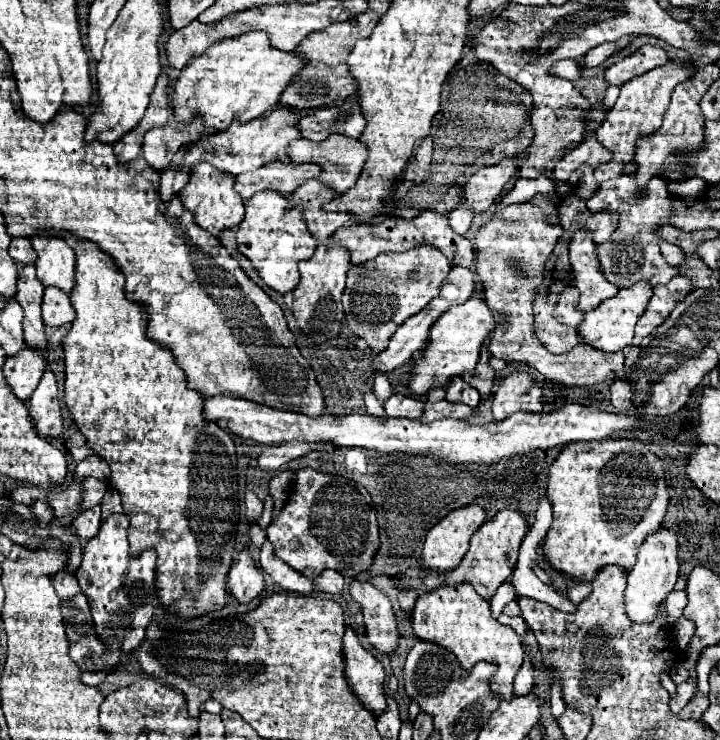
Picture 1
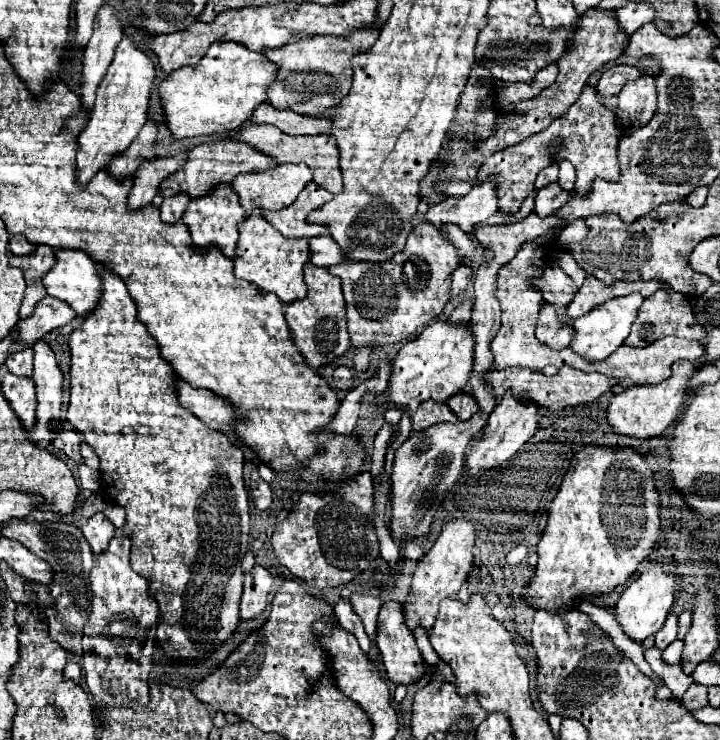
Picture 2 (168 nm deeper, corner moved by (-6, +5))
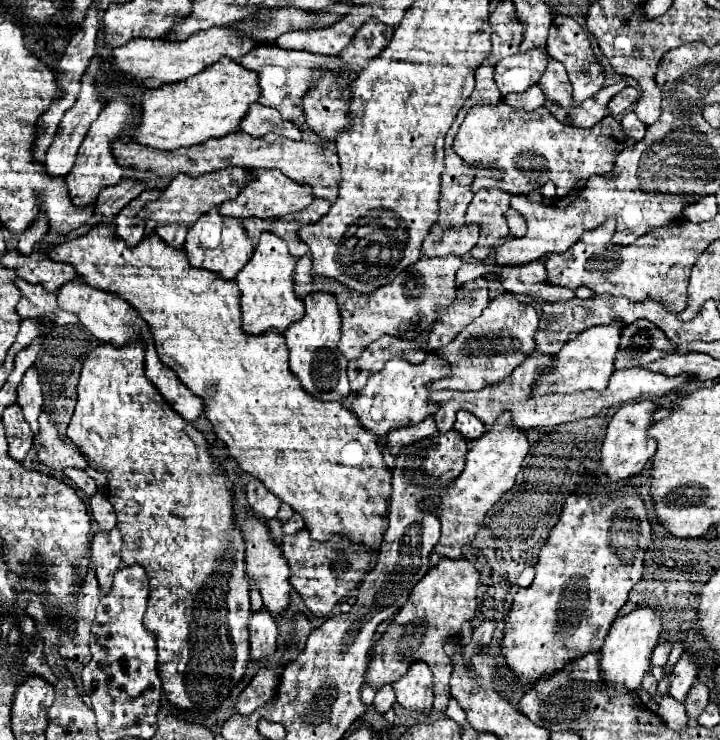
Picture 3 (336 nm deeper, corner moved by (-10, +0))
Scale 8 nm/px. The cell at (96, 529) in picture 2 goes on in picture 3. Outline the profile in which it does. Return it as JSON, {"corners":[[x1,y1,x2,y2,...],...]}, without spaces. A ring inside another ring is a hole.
{"corners":[[112,528,110,532,96,532,90,542,92,548,92,566,96,570,96,578,104,592,108,592,108,586,112,586,112,576,116,568,122,566,122,536,118,528]]}

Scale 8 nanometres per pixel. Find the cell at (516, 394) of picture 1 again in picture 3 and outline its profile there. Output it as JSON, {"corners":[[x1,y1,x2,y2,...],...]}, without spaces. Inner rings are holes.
{"corners":[[502,412,492,428,488,428,480,438,472,440,468,446,466,466,458,480,448,488,444,500,440,502,440,522,442,536,436,544,436,552,448,558,460,558,462,548,470,544,478,528,484,524,486,512,500,500,500,496,510,490,516,482,516,474,522,468,524,456,530,450,528,434,512,424,512,414]]}

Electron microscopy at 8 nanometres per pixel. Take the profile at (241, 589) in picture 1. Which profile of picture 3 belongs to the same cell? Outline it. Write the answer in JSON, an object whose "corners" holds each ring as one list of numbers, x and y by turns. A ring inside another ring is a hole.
{"corners":[[266,608,252,612,248,628,250,628,250,656,256,660,272,658,278,638,276,620,272,618,272,614]]}

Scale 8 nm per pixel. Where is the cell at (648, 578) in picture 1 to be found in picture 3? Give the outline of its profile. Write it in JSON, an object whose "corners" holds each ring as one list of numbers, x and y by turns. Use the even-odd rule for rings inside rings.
{"corners":[[640,606,638,610,622,618,616,618,612,622,604,648,602,648,602,662,600,662,604,682,612,684,610,692,640,688,644,672,648,670,648,660,652,656,652,650,658,644,660,632,662,632,662,618,660,618,660,612,652,606]]}

